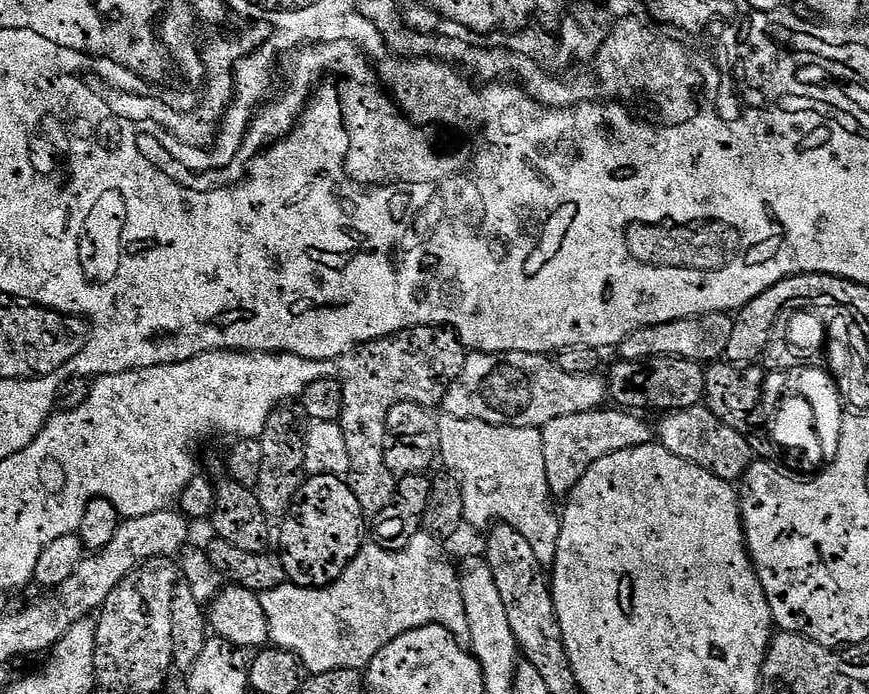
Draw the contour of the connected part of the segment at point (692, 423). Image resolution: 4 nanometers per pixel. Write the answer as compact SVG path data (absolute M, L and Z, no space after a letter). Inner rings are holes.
M703 403L692 408L680 408L677 412L661 415L660 436L658 443L670 454L690 462L694 466L702 466L702 470L710 470L718 478L729 482L739 481L749 466L749 457L744 457L742 449L736 445L738 434L732 428L727 428L721 420L712 415L712 411Z

